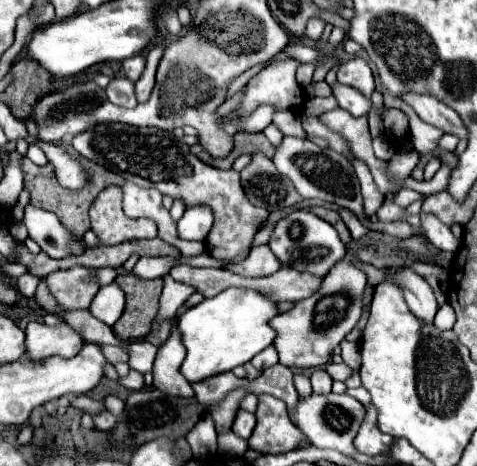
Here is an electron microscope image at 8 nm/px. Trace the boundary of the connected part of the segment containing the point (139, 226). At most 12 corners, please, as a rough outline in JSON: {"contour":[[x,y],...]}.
{"contour":[[106,187],[90,207],[102,245],[156,237],[150,219],[122,211],[118,187]]}

